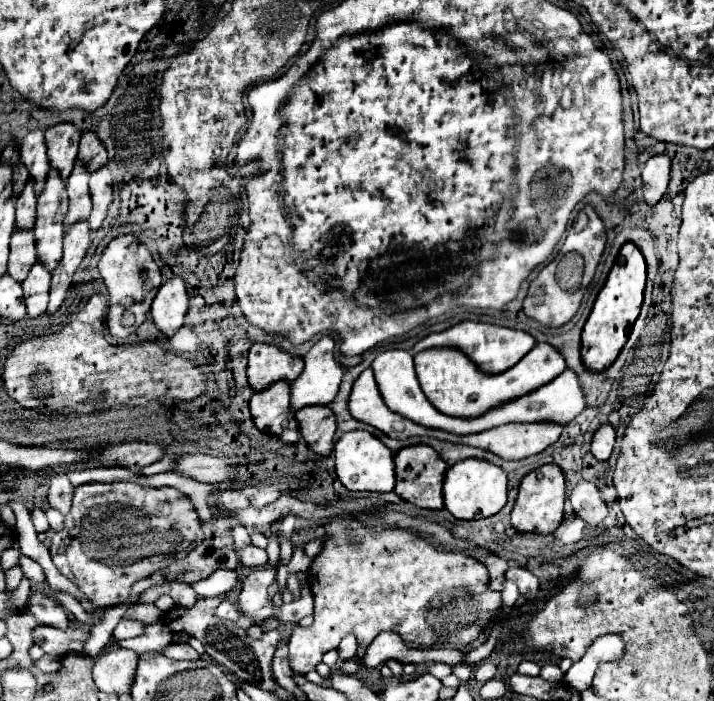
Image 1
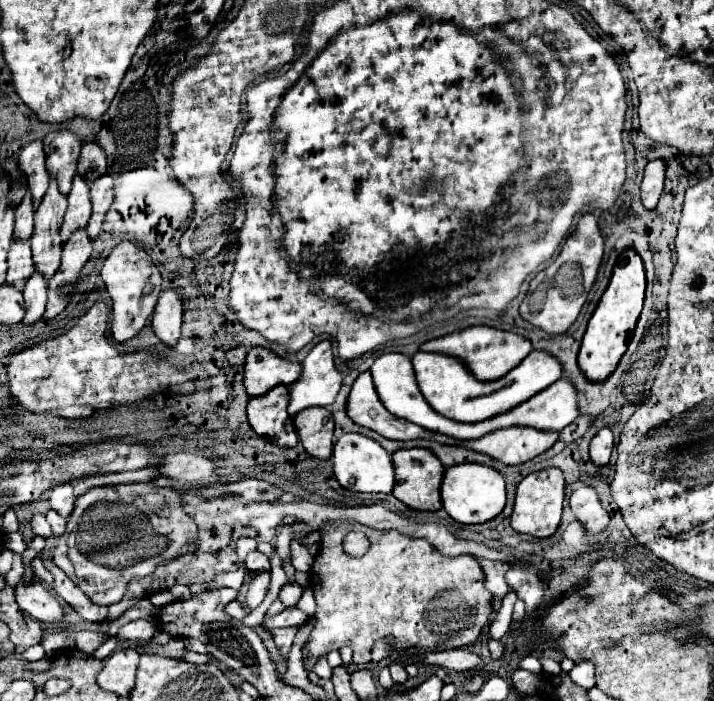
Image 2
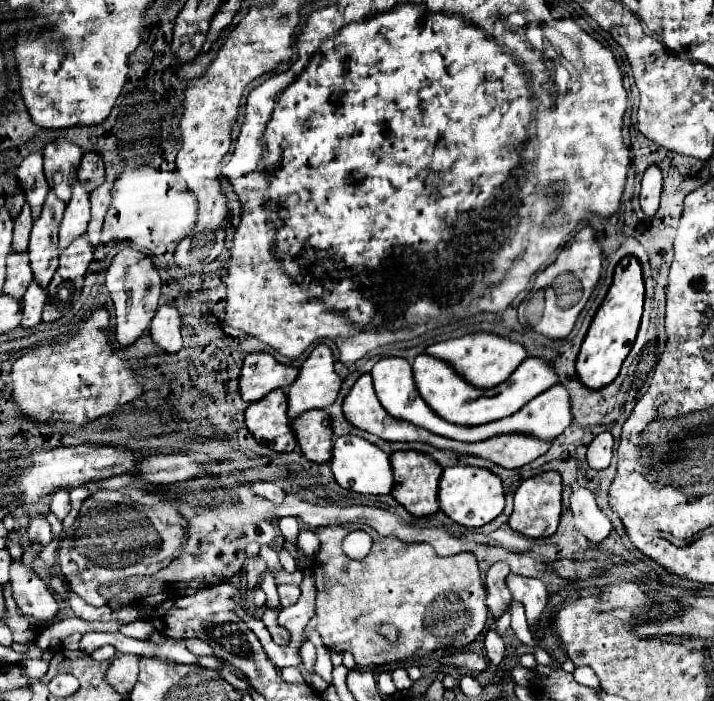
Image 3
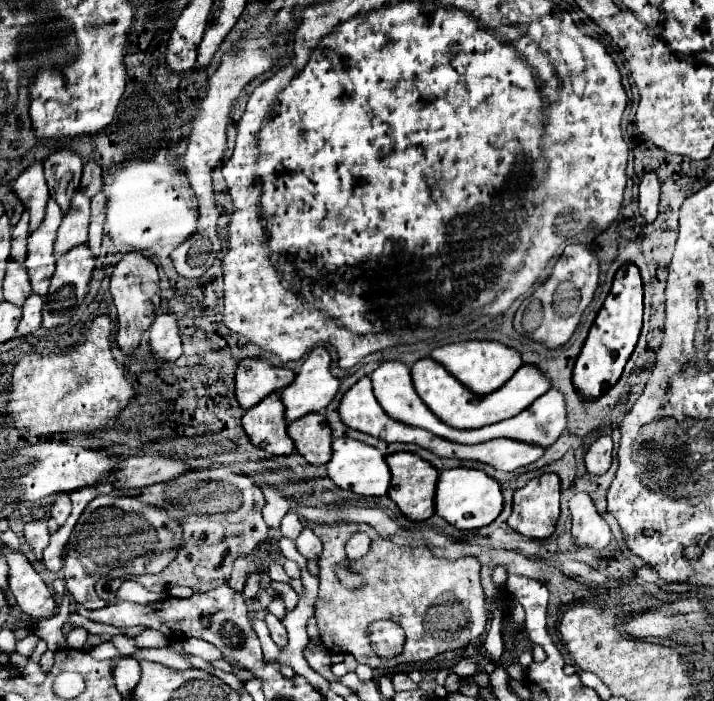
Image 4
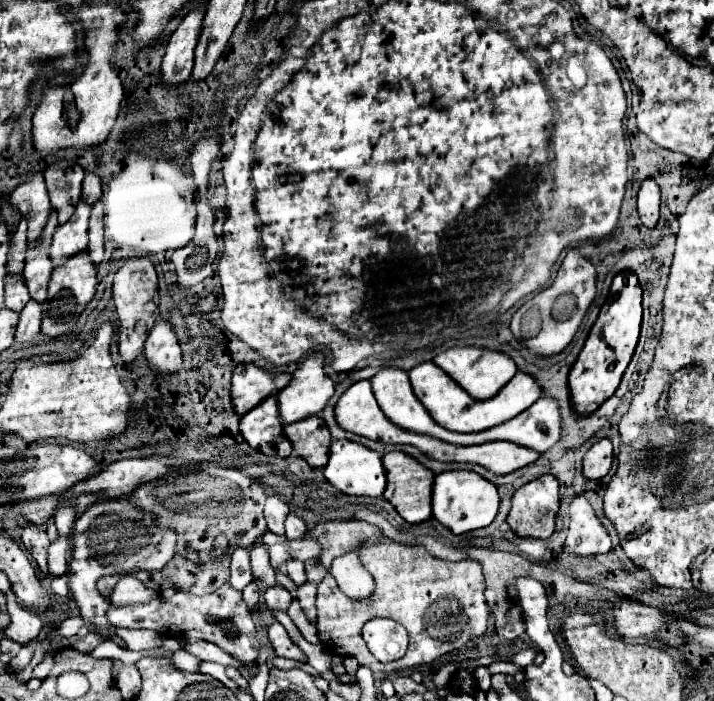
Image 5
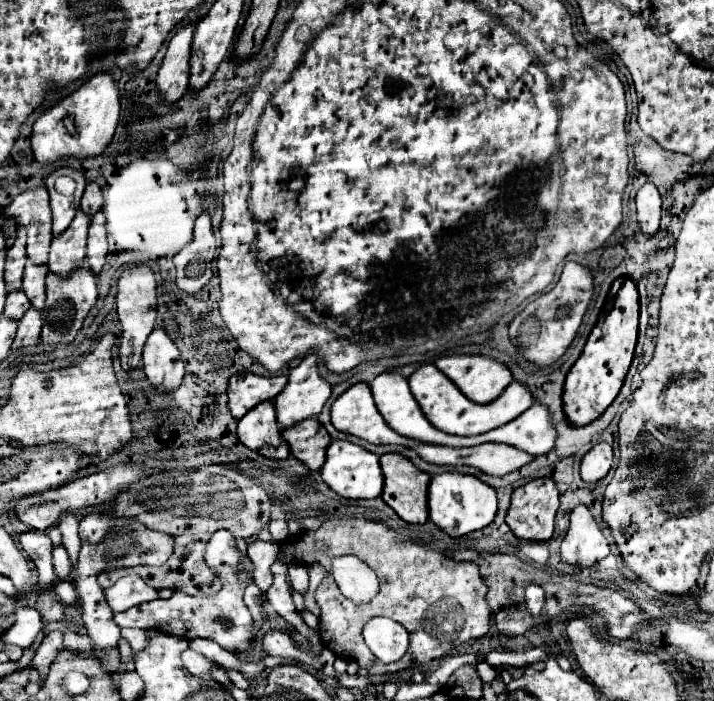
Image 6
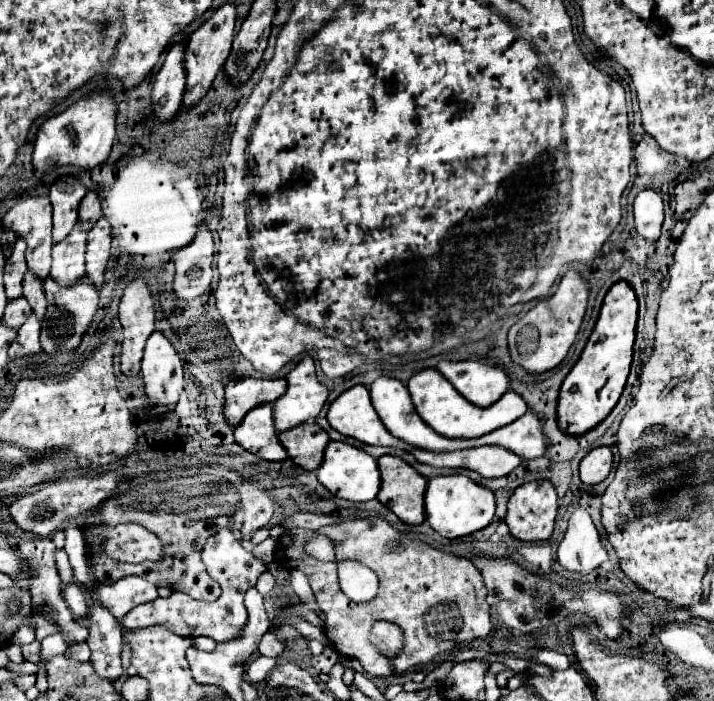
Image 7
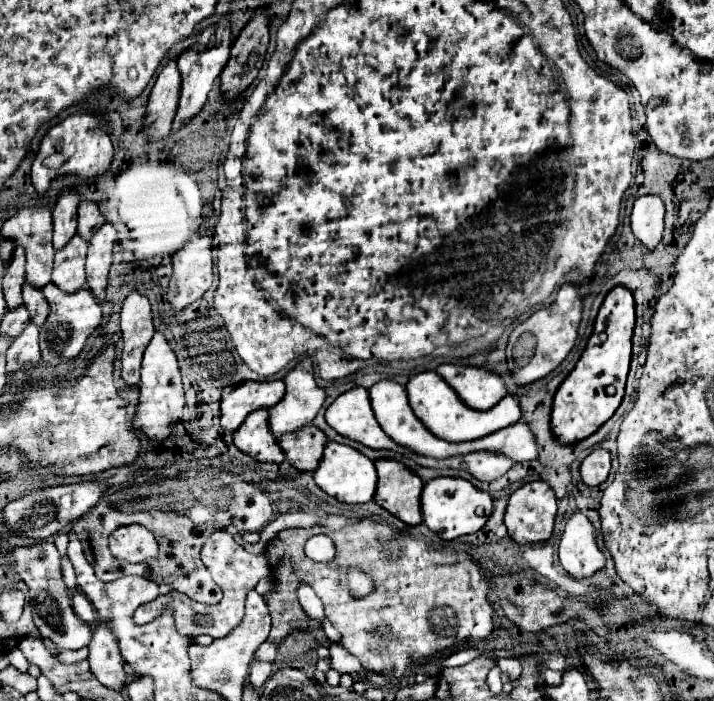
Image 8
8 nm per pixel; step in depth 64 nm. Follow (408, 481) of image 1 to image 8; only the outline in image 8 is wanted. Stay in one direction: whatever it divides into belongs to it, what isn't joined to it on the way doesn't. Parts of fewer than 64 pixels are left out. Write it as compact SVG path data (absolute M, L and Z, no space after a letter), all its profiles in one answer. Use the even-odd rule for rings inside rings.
M390 458L376 460L376 472L378 488L374 494L374 502L378 502L382 508L410 526L420 524L420 494L424 488L422 478L406 468L402 462Z

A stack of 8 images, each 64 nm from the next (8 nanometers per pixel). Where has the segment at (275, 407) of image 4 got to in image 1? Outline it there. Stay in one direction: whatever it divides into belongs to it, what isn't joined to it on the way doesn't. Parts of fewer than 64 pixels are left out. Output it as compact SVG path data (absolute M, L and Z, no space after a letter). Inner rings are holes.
M280 380L262 392L254 392L250 400L250 412L254 424L264 432L276 436L286 444L300 440L298 424L290 408L290 384Z

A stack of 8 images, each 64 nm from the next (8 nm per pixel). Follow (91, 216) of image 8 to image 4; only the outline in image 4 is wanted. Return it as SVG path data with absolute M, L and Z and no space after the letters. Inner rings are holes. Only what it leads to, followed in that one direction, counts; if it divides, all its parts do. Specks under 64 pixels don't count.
M94 160L84 162L84 172L82 172L80 188L82 188L82 192L88 198L92 198L94 194L100 192L100 188L102 188L102 168Z

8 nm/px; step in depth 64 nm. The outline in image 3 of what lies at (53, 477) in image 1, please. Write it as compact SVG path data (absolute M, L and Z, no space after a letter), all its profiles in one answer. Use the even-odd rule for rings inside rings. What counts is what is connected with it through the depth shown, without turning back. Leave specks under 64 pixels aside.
M58 488L56 492L52 492L50 512L54 512L60 520L64 516L68 516L68 512L70 512L70 490L68 488Z

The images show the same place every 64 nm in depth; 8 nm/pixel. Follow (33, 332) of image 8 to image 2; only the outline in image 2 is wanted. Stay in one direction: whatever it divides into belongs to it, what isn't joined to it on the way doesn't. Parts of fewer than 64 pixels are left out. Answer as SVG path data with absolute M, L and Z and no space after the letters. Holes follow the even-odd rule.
M34 272L24 286L24 310L26 310L26 316L22 320L24 324L32 324L42 318L46 308L46 294L48 294L48 280L40 272Z

